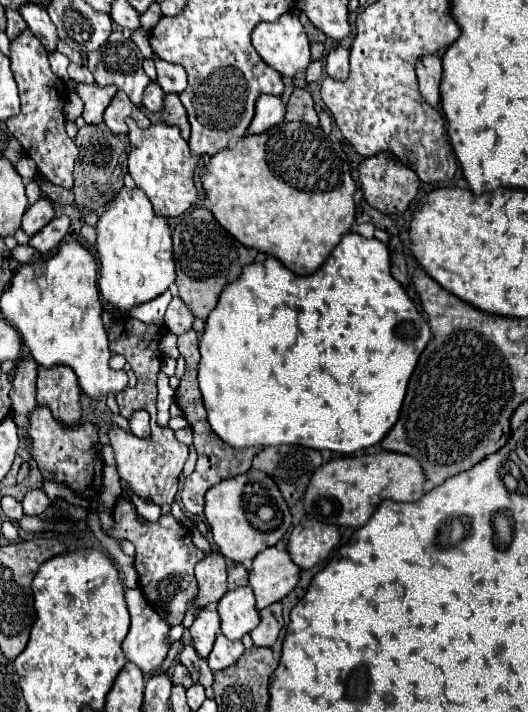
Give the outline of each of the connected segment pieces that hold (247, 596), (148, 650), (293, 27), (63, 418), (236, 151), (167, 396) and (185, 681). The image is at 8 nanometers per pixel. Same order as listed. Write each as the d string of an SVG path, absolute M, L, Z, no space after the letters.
M240 586L226 592L218 602L218 614L222 620L222 634L230 640L240 640L260 624L260 612L256 612L256 596L250 586Z
M126 588L124 596L126 596L126 606L128 606L128 612L132 618L132 626L130 626L130 632L122 644L122 650L124 650L126 658L132 664L136 664L144 674L156 672L158 668L162 668L162 662L166 660L166 654L170 650L170 640L168 640L170 626L148 606L148 602L144 600L144 596L138 588L136 590Z
M292 10L290 14L284 14L280 20L276 22L264 22L258 24L252 32L252 44L256 48L256 52L262 56L262 60L274 68L276 72L280 72L282 76L288 78L296 78L298 74L304 74L306 68L310 66L310 44L308 44L308 36L298 20L298 10Z
M38 368L38 406L48 406L52 416L64 426L76 426L82 416L80 386L72 368Z
M280 122L278 126L262 132L260 136L246 136L240 138L236 144L230 144L228 148L224 148L222 152L218 152L216 156L212 156L210 164L202 170L202 186L206 190L206 198L208 198L208 208L212 210L214 218L232 234L236 236L238 242L242 242L248 248L256 248L264 254L270 254L274 258L278 258L288 270L300 274L300 276L308 276L314 274L326 260L328 254L332 254L336 242L342 240L344 234L350 232L354 220L356 220L356 204L354 204L354 192L356 192L356 182L352 180L352 172L350 172L350 162L348 162L348 154L342 148L340 142L332 142L330 136L324 134L324 130L320 126L308 126L304 122Z
M158 372L158 424L168 426L170 414L168 408L174 402L174 390L170 388L168 376L164 372Z
M178 664L178 666L174 668L174 674L172 674L172 682L174 682L174 684L180 684L180 686L184 686L184 688L190 688L190 686L192 686L190 674L188 674L188 670L186 670L182 664Z

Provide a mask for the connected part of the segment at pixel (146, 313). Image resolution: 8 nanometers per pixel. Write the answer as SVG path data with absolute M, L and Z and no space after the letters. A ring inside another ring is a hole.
M166 290L162 296L158 296L156 300L150 300L146 302L144 306L136 306L132 308L130 316L144 322L146 326L156 326L156 328L164 328L164 314L166 314L166 308L168 308L168 302L174 298L174 292L172 290Z

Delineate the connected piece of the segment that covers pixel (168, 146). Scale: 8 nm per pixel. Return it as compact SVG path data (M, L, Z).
M128 118L130 128L130 154L128 154L128 172L134 178L136 186L150 198L156 216L172 218L184 214L196 200L198 190L194 186L194 170L198 168L200 158L190 154L188 142L182 138L180 128L168 124L152 124L146 130L138 128L132 118Z

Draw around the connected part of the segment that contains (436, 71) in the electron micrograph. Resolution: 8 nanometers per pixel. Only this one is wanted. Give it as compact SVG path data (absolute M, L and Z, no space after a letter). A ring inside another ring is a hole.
M424 56L416 64L416 74L420 82L420 94L432 108L440 108L440 82L442 82L442 62L438 56Z

